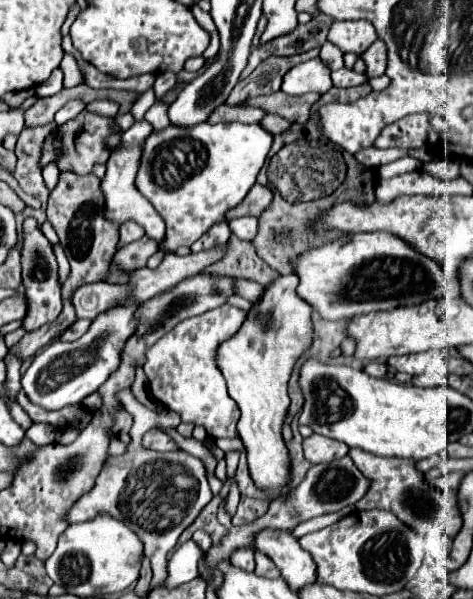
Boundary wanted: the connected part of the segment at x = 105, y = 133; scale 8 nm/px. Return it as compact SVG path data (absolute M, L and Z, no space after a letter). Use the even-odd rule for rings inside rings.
M83 110L73 122L65 122L61 126L57 126L47 138L45 138L45 144L43 144L43 150L41 150L41 160L39 160L39 166L45 168L49 162L53 162L59 172L75 172L75 174L91 174L93 166L95 164L105 164L107 158L109 158L109 150L105 146L105 140L113 134L119 132L119 126L115 122L115 118L105 118L105 116L99 116L95 112L89 112L89 110ZM55 134L61 136L61 154L57 154L57 148L53 144L55 140Z

